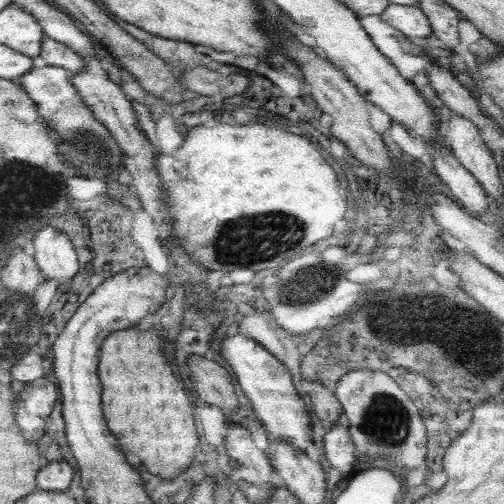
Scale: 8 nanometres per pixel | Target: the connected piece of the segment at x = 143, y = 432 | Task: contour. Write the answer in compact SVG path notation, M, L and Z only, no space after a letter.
M131 327L113 332L101 343L96 366L97 378L101 382L101 408L109 432L115 436L125 454L133 454L135 458L139 458L148 474L161 480L173 480L177 474L185 472L193 461L193 448L198 444L198 434L193 428L191 402L187 400L181 384L175 380L162 355L167 338L155 329L139 332Z

